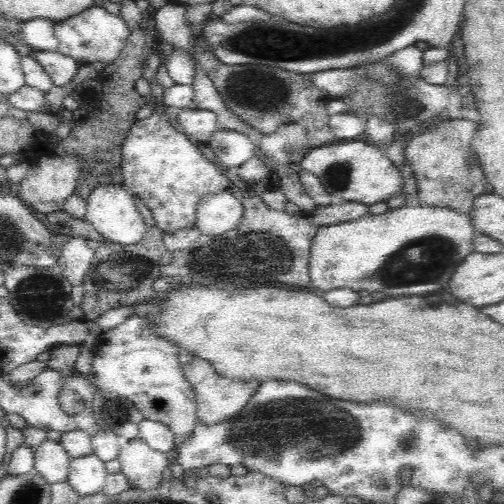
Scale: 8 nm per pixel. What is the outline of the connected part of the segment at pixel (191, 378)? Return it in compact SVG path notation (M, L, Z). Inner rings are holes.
M194 356L190 362L183 364L184 376L190 382L194 389L195 399L197 402L196 416L198 422L211 425L221 420L229 419L234 416L241 408L244 408L246 402L252 398L252 394L258 388L258 380L250 378L250 380L234 380L234 378L220 376L208 360L202 360L198 356Z

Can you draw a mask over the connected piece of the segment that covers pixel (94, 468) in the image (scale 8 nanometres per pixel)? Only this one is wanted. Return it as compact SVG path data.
M94 454L74 458L69 464L67 482L81 497L101 493L108 472L105 463Z

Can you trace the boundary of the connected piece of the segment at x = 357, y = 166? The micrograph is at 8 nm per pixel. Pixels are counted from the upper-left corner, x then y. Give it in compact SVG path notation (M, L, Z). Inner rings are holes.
M363 138L311 147L302 159L300 168L315 174L324 190L335 201L354 201L362 204L376 204L402 192L403 182L408 175L406 170L398 169L388 159L384 149L372 146Z

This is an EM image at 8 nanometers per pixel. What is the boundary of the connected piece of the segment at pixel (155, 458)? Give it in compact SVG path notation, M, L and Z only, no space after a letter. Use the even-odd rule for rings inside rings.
M138 438L130 440L117 459L130 487L144 491L158 489L163 484L162 473L170 465L164 453L152 450Z

